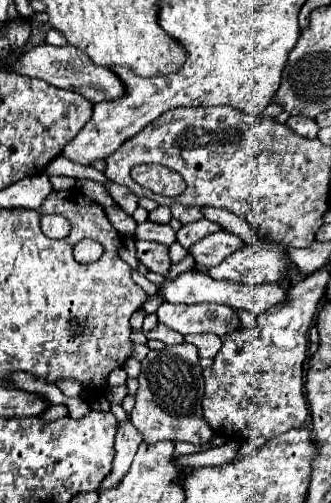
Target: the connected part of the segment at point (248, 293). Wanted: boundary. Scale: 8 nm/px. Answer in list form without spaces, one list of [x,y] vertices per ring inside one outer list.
[[[185,271],[185,273],[177,275],[175,279],[165,279],[159,285],[159,291],[171,303],[205,303],[205,301],[223,303],[233,309],[247,309],[253,315],[259,315],[285,299],[285,289],[281,285],[273,285],[273,283],[243,285],[243,283],[235,283],[235,281],[219,281],[219,279],[213,279],[211,275],[199,273],[199,271]]]

